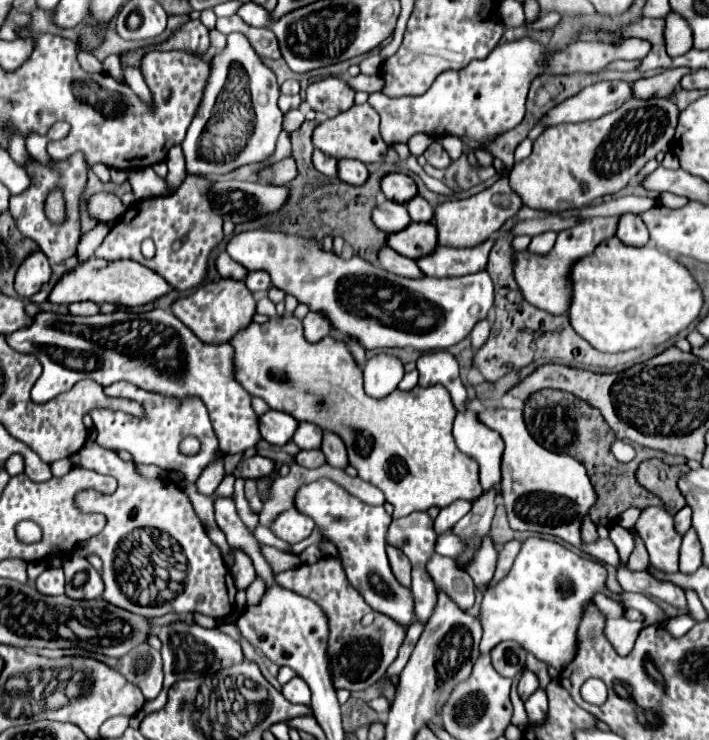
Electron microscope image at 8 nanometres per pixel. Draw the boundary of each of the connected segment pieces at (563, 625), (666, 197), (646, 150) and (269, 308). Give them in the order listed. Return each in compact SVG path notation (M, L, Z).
M528 537L522 541L506 579L484 591L478 615L484 627L480 651L490 653L502 641L516 641L540 661L562 671L576 655L576 631L584 617L584 607L592 603L596 593L604 593L624 609L638 609L646 617L646 625L656 625L666 619L662 609L640 593L612 593L606 587L606 575L606 567L600 561L578 555L556 541Z
M665 192L659 197L659 202L665 207L676 209L686 205L689 200L686 197L678 196L673 193Z
M628 99L622 107L616 111L610 111L608 115L602 115L594 121L584 123L566 123L548 127L536 141L534 149L528 159L516 163L510 171L510 187L522 197L524 205L532 209L542 209L548 213L562 213L568 209L582 209L588 207L594 199L600 199L604 195L614 195L620 189L624 189L638 171L654 159L658 153L668 153L670 143L674 139L678 123L678 109L670 99Z
M260 295L258 297L258 307L256 307L258 313L262 315L268 315L268 317L276 317L276 307L274 303L268 299L268 295Z

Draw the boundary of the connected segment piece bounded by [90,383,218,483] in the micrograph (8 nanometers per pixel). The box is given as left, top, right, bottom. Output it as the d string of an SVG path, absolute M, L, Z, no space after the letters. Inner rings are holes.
M114 383L106 387L106 393L112 397L130 397L138 401L144 409L142 417L132 417L122 411L112 409L94 409L92 421L98 431L96 443L110 451L128 451L132 453L136 463L158 465L166 471L180 471L186 481L194 483L202 469L214 459L218 443L208 419L208 411L204 411L204 403L200 399L184 399L184 403L176 403L176 399L164 399L164 395L152 395L152 391L144 391L140 387L132 387L130 383ZM186 437L196 437L200 441L200 451L196 455L180 453L180 443Z

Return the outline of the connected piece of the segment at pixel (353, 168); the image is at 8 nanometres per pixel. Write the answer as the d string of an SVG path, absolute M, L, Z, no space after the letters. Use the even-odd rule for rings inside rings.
M342 159L338 177L350 185L364 185L368 179L368 169L356 159Z

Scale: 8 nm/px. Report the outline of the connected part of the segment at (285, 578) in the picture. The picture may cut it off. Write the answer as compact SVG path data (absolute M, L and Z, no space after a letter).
M322 557L314 565L302 563L296 569L278 573L276 583L304 597L310 597L328 615L328 625L330 625L328 653L332 659L330 671L336 689L362 691L384 677L386 669L398 657L398 649L406 639L406 629L388 615L374 611L364 601L364 597L348 583L340 557Z

